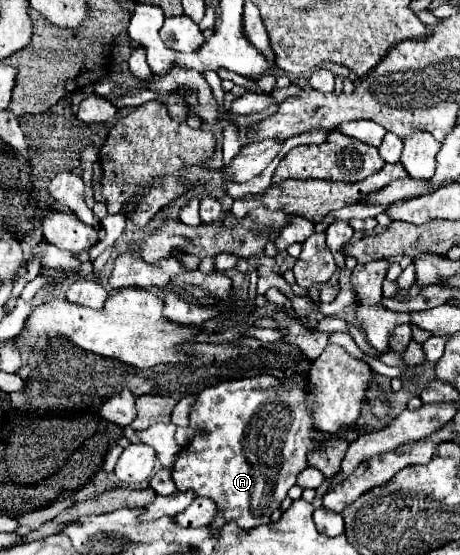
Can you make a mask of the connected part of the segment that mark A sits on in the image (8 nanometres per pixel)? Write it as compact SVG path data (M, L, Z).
M253 376L247 380L227 380L197 394L197 402L191 408L191 426L205 430L189 446L185 446L173 466L173 480L177 490L193 490L197 496L207 496L217 502L221 514L211 522L213 530L219 530L225 522L237 520L241 528L255 528L271 520L271 512L281 506L291 486L295 486L297 474L307 466L307 452L313 450L309 418L311 406L303 404L305 390L287 386L273 376Z

